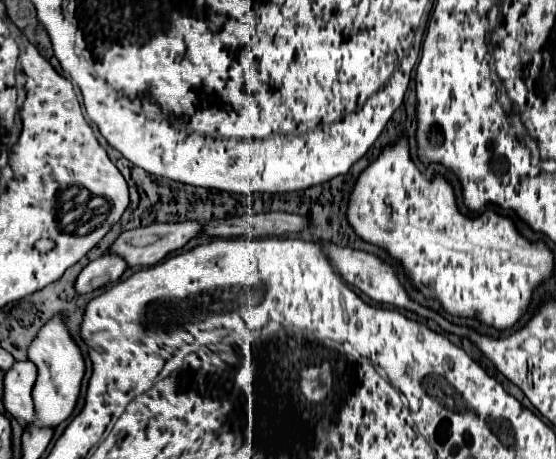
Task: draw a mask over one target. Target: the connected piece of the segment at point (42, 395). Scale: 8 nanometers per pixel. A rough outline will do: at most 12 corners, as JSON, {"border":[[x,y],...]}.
{"border":[[55,316],[27,350],[37,368],[35,422],[71,416],[83,356]]}

